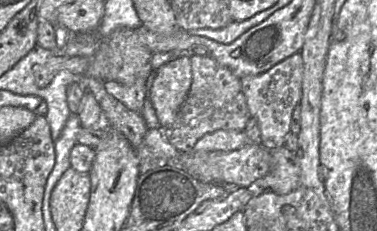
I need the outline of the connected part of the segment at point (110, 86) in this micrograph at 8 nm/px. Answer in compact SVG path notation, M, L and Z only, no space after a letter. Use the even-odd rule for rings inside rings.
M154 72L148 78L138 78L133 85L125 85L115 80L106 80L103 83L103 88L127 108L140 113L145 100L148 99L149 88L153 79Z

